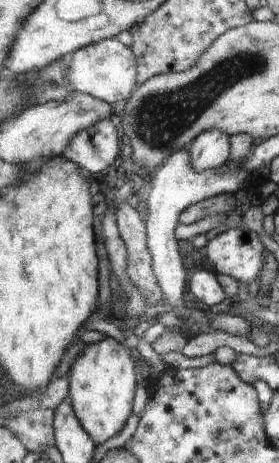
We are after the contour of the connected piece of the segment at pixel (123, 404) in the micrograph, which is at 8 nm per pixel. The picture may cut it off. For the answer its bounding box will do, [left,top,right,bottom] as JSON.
[71,337,140,445]

